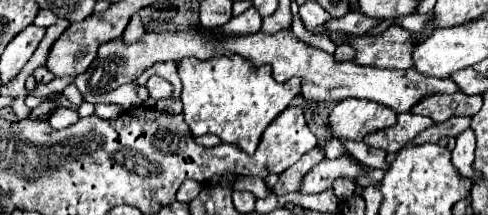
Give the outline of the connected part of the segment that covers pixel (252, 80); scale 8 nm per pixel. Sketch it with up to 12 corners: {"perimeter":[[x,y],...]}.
{"perimeter":[[241,56],[179,62],[193,136],[255,152],[301,92]]}

